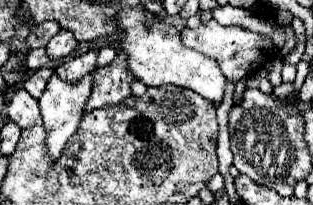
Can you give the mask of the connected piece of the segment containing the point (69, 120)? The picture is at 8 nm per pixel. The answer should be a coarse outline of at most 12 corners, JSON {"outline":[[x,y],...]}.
{"outline":[[93,72],[51,76],[39,98],[47,148],[59,158],[91,96]]}

